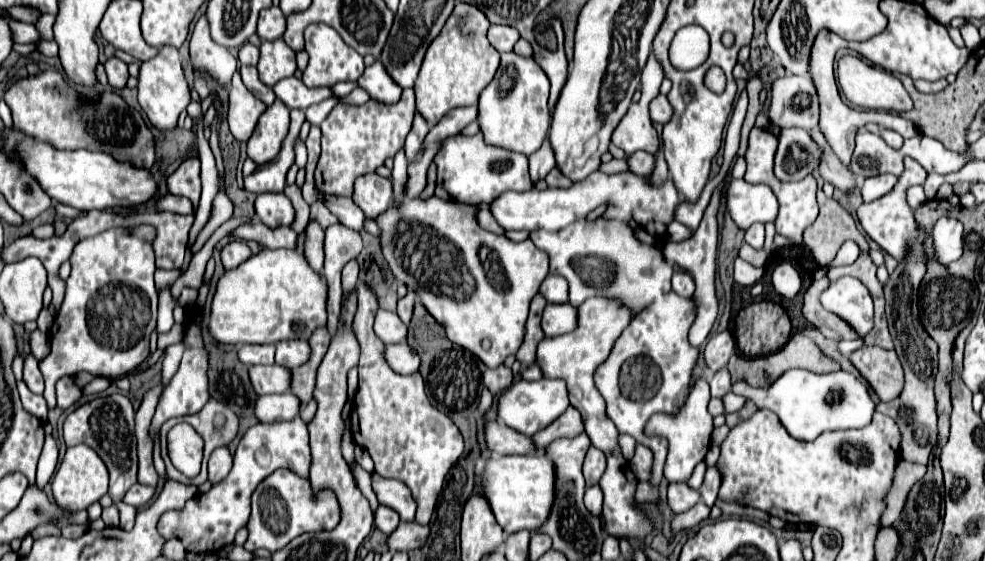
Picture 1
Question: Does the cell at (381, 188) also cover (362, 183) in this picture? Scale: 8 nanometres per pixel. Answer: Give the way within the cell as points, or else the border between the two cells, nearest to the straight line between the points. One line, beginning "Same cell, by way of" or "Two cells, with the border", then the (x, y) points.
Same cell, by way of (361, 184)

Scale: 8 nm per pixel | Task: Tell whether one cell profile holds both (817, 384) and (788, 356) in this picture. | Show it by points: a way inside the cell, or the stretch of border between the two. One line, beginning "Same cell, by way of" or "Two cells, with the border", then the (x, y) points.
Two cells, with the border (779, 377), (789, 369), (794, 368), (806, 369), (818, 374), (832, 373), (842, 368)

